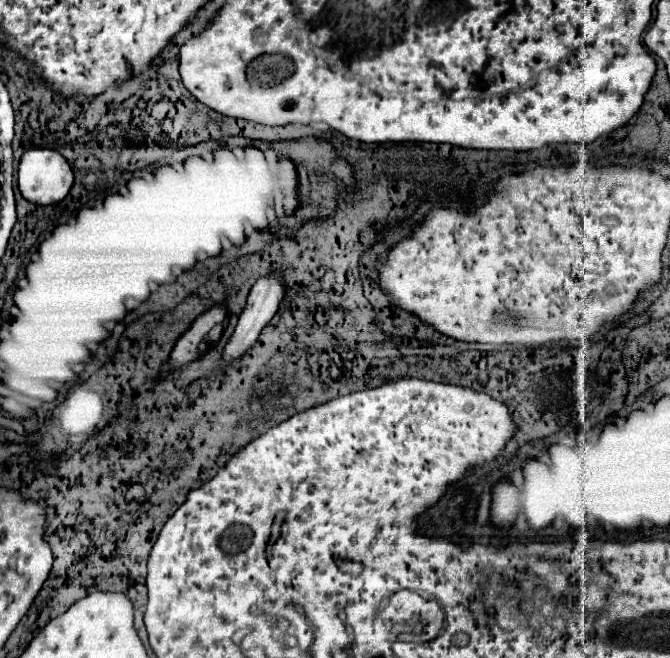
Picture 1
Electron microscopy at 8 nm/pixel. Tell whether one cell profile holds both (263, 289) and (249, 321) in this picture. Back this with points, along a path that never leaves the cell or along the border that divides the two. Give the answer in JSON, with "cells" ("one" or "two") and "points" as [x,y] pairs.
{"cells":"one","points":[[258,305]]}

